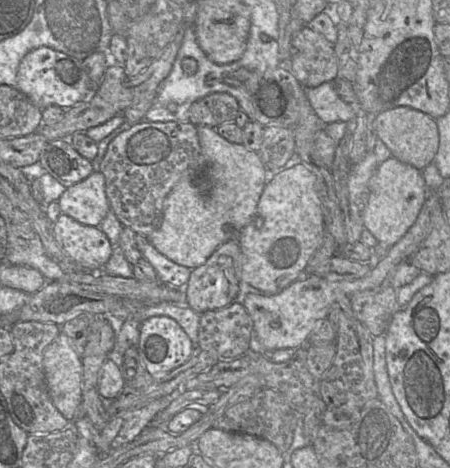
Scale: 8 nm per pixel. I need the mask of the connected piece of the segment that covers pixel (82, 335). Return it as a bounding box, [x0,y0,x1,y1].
[61,313,116,358]

